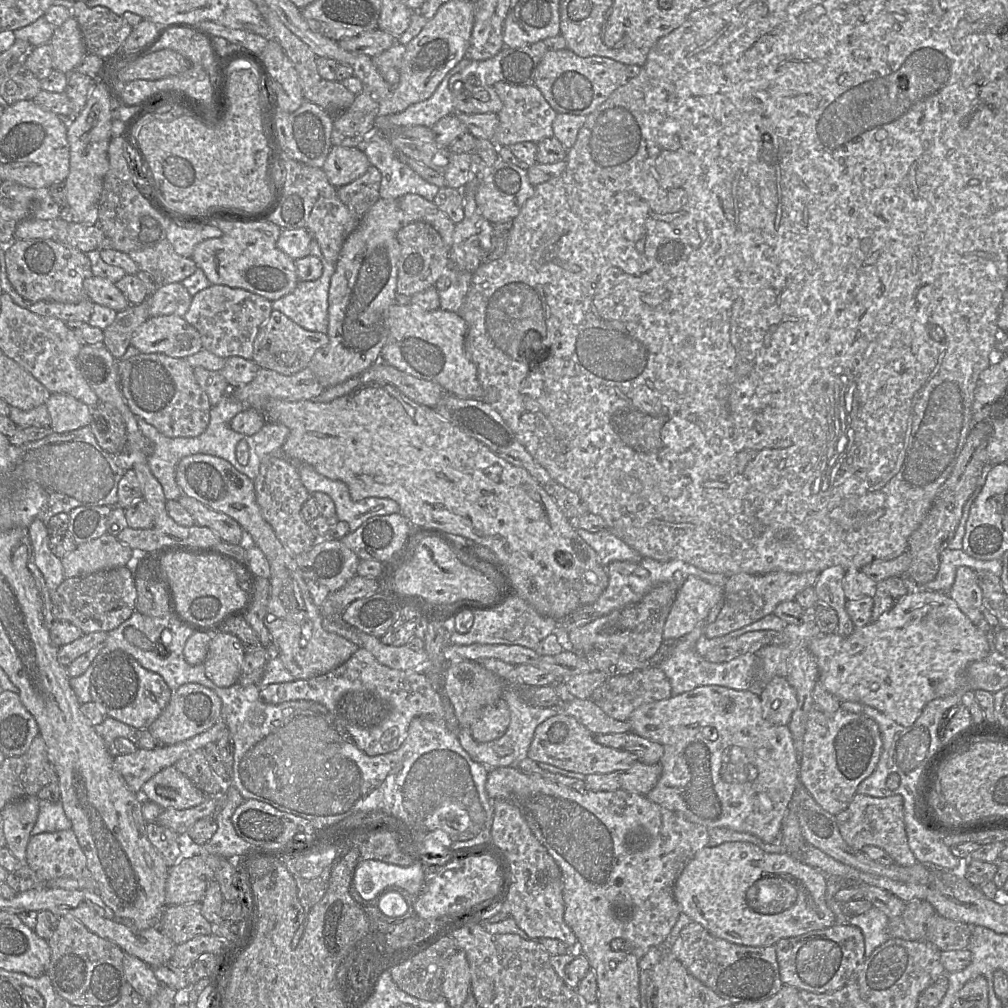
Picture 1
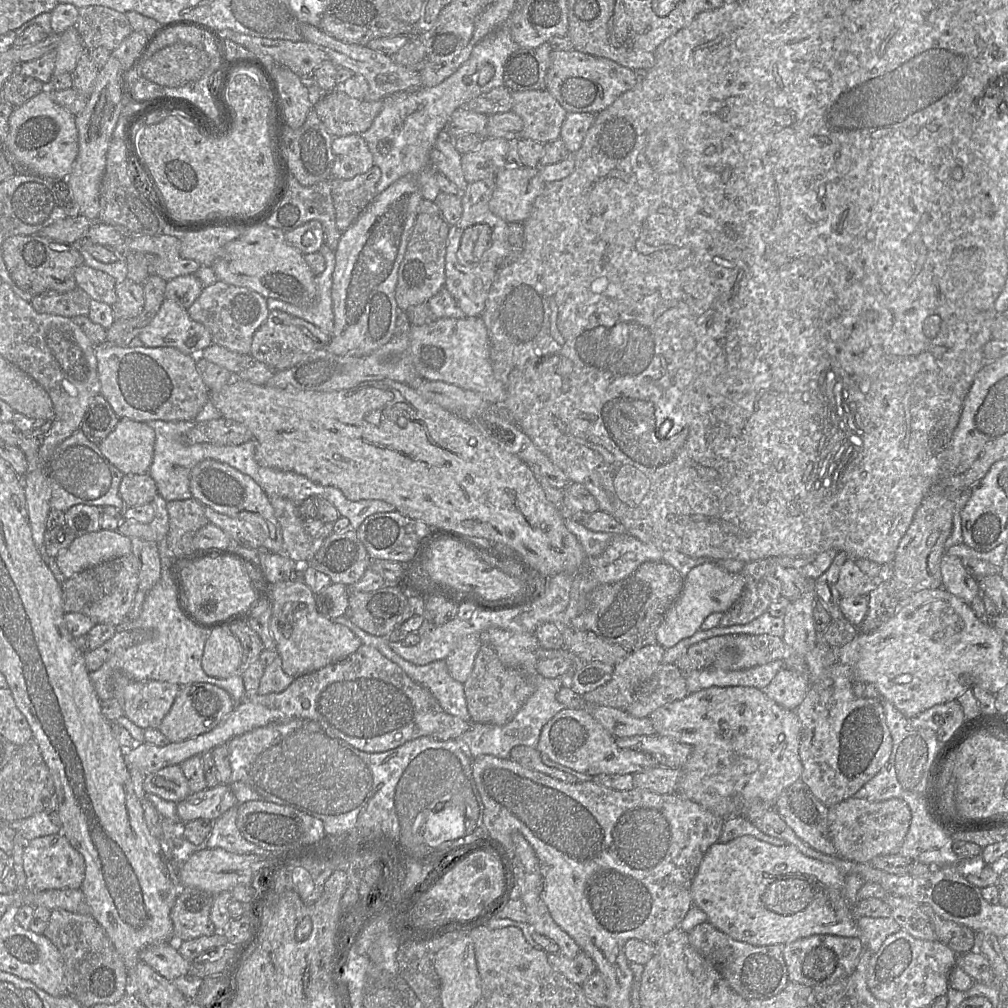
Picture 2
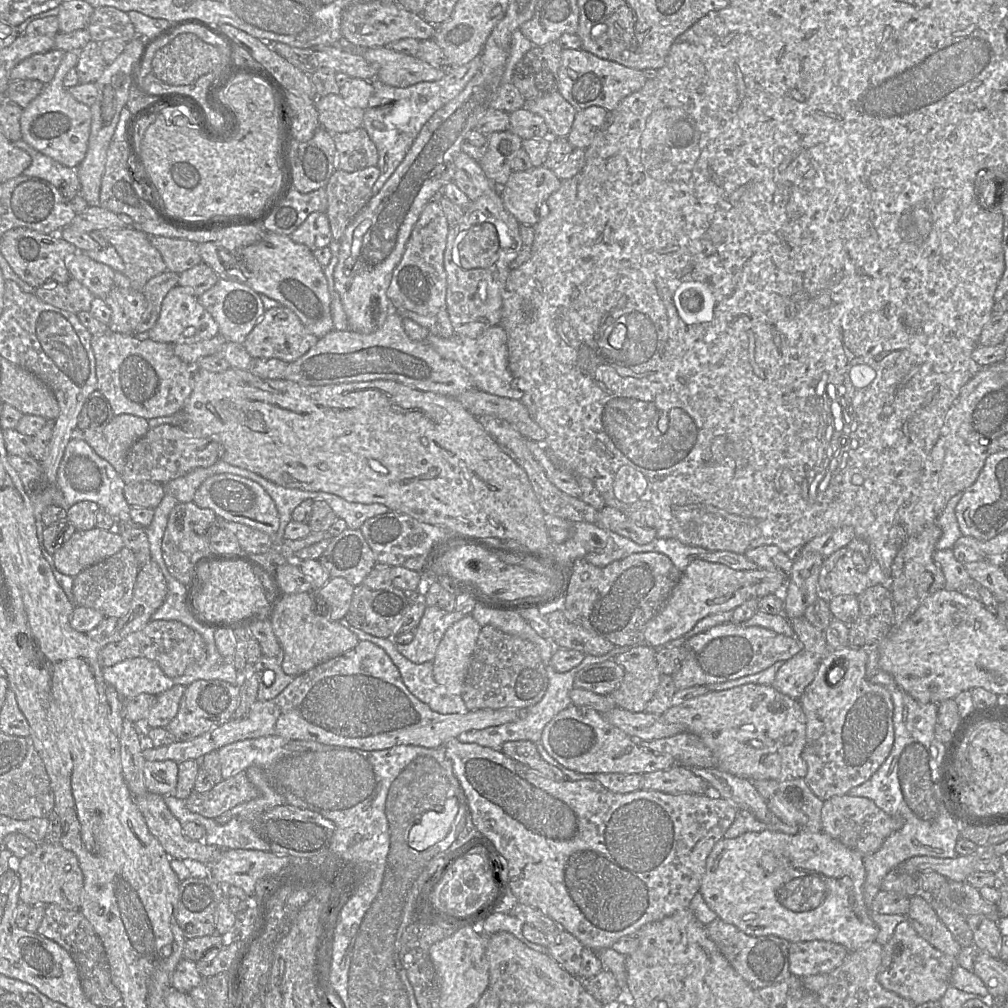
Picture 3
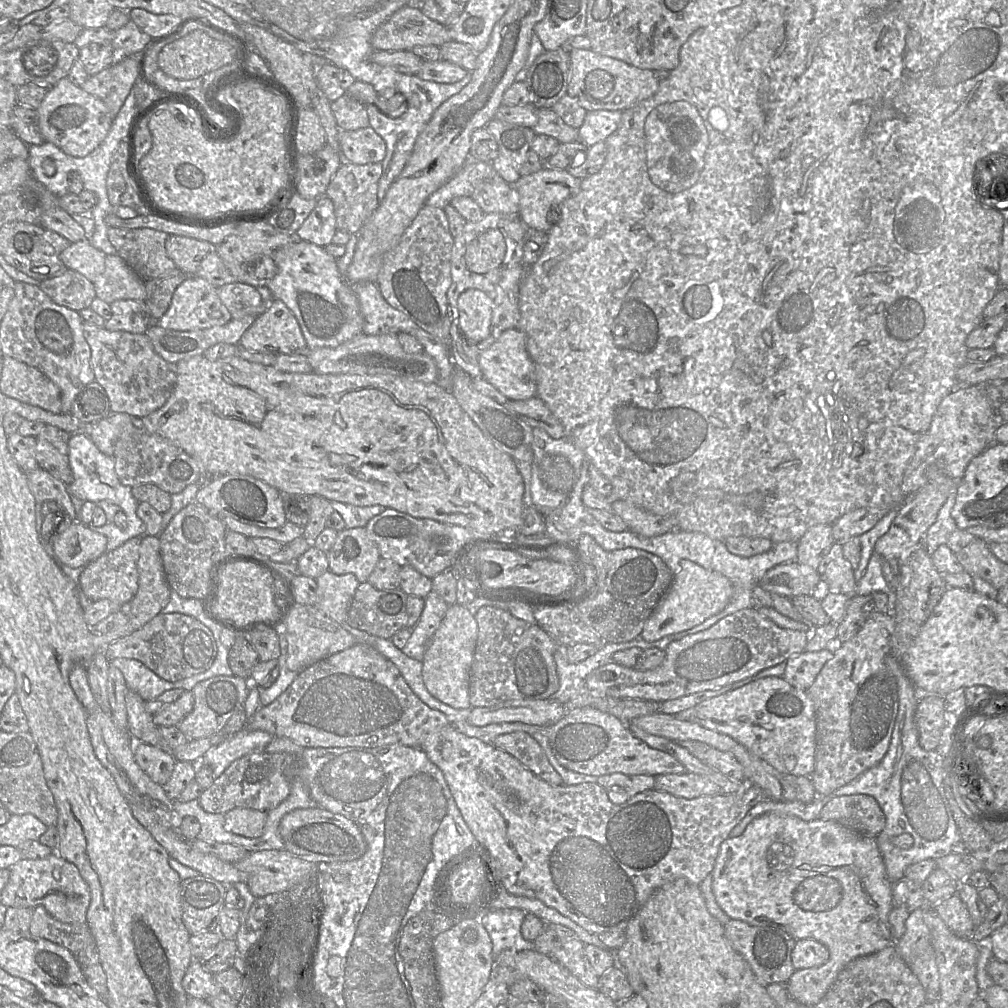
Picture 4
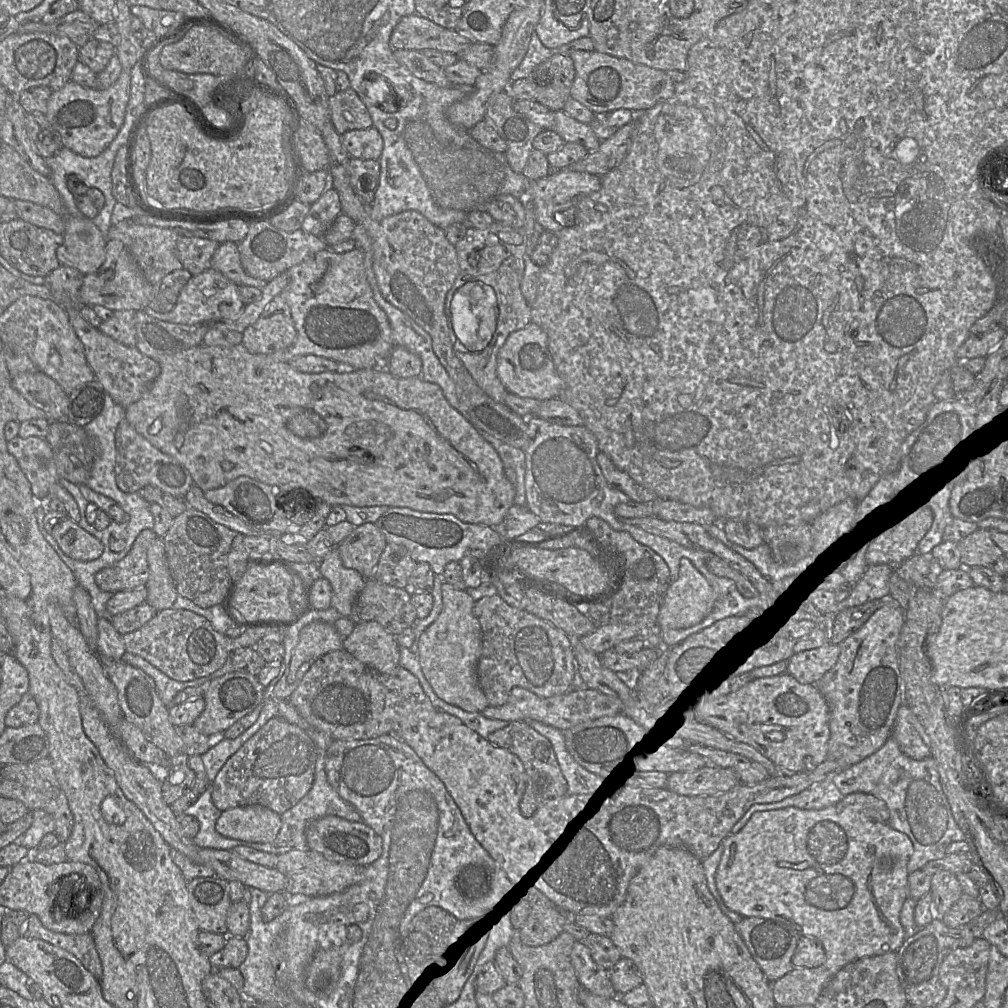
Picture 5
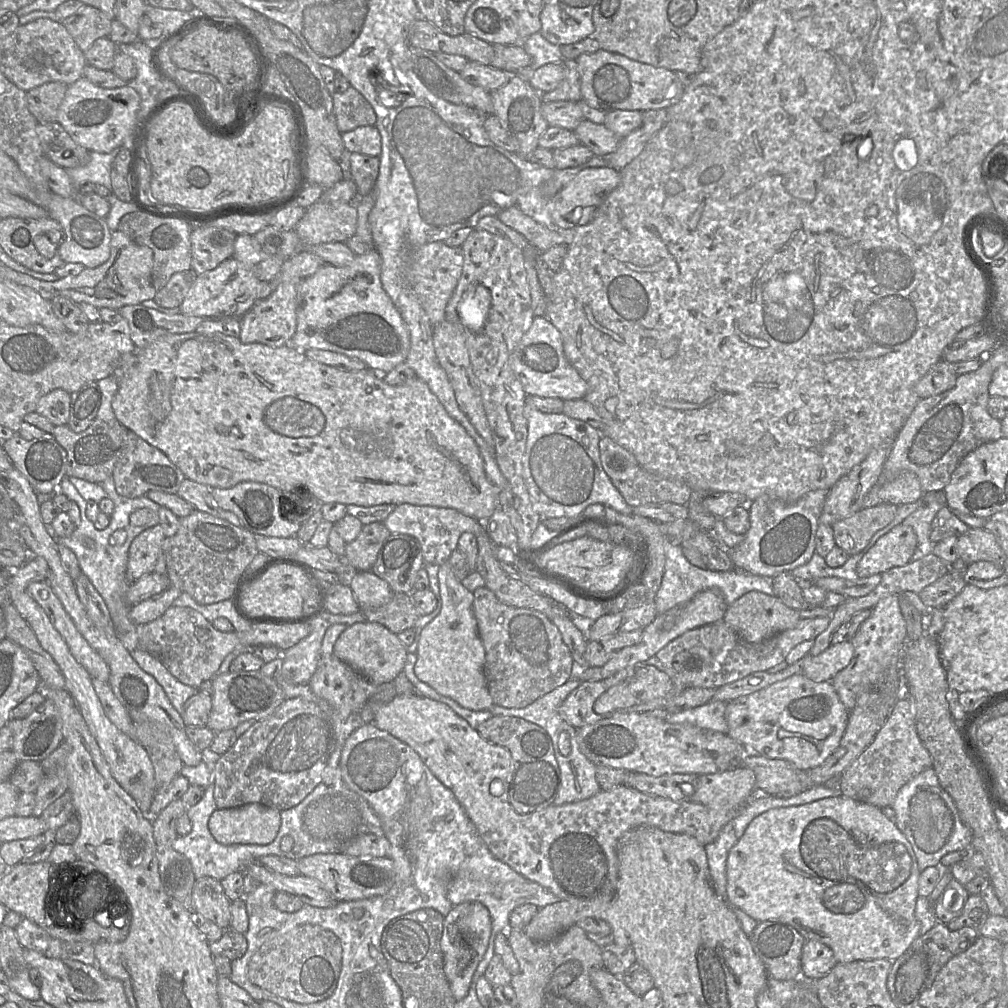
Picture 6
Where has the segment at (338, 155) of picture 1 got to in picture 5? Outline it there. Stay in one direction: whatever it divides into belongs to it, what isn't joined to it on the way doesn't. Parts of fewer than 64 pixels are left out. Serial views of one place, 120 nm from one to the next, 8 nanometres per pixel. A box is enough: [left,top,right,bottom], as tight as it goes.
[341,127,384,160]

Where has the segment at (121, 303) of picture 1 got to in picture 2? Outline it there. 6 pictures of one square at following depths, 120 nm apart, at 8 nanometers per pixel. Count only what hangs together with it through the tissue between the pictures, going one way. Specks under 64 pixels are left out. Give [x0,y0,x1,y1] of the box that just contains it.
[74,264,116,306]

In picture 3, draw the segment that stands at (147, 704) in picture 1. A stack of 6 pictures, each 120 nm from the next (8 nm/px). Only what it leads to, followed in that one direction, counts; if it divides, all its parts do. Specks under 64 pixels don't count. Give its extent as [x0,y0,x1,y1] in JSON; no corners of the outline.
[145,685,186,728]

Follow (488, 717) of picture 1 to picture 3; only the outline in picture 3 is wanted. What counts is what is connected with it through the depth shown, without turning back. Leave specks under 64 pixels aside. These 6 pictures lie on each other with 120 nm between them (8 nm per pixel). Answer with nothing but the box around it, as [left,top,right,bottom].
[462,625,547,711]

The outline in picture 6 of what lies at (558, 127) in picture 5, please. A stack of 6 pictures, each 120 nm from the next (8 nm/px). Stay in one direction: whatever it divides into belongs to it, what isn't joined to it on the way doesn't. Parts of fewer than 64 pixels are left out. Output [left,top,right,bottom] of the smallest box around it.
[574,119,621,157]

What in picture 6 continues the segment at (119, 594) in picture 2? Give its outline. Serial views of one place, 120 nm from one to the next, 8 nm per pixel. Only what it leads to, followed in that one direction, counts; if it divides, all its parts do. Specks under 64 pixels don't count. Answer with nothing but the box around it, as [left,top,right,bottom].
[126,524,166,583]

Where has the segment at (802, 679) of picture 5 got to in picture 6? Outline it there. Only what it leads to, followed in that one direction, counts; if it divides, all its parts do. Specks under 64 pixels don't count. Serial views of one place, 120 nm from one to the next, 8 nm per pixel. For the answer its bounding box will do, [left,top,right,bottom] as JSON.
[801,641,854,682]

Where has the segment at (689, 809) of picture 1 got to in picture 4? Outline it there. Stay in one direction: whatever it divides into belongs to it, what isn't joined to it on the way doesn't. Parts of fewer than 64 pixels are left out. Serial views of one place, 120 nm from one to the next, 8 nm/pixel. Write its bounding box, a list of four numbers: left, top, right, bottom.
[678,677,816,776]

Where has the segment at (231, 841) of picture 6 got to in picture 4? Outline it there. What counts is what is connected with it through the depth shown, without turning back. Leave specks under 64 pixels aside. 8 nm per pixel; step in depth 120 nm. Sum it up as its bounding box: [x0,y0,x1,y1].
[224,808,267,838]

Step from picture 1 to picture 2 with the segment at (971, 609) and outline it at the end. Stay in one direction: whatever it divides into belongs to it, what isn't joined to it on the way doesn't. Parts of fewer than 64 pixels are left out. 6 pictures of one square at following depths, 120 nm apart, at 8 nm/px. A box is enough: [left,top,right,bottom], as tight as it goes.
[941,553,981,604]

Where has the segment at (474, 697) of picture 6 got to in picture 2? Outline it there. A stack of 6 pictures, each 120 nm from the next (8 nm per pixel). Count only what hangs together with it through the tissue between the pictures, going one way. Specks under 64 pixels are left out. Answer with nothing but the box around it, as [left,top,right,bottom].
[445,633,482,683]

